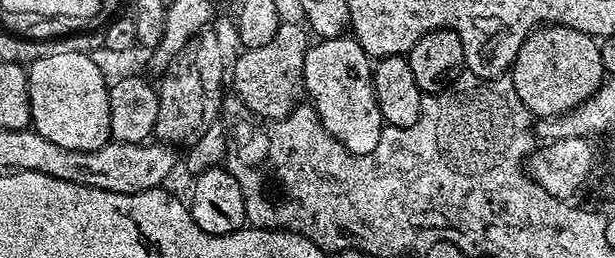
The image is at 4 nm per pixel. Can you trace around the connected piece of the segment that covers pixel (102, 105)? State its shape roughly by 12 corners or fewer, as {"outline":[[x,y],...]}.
{"outline":[[48,51],[27,66],[31,128],[66,151],[112,135],[95,56]]}

